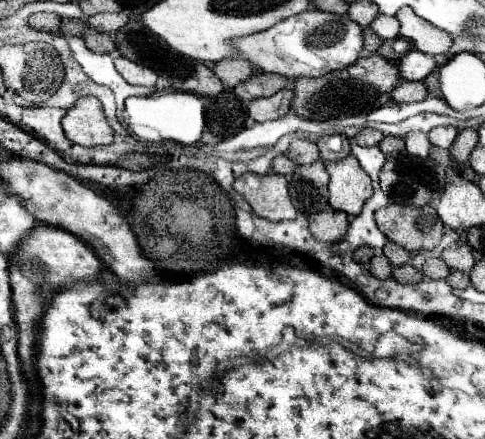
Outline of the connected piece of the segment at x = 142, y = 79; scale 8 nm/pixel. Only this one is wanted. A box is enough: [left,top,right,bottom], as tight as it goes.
[115,56,157,86]

